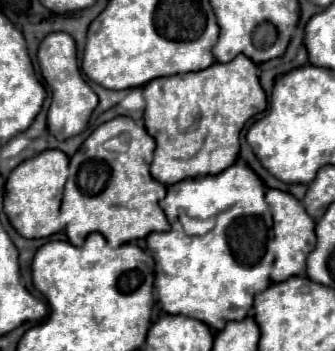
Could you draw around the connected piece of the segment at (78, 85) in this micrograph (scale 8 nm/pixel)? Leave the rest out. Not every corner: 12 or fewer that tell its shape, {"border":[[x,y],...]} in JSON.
{"border":[[48,34],[38,48],[52,90],[50,134],[86,128],[98,96],[80,76],[74,38]]}

